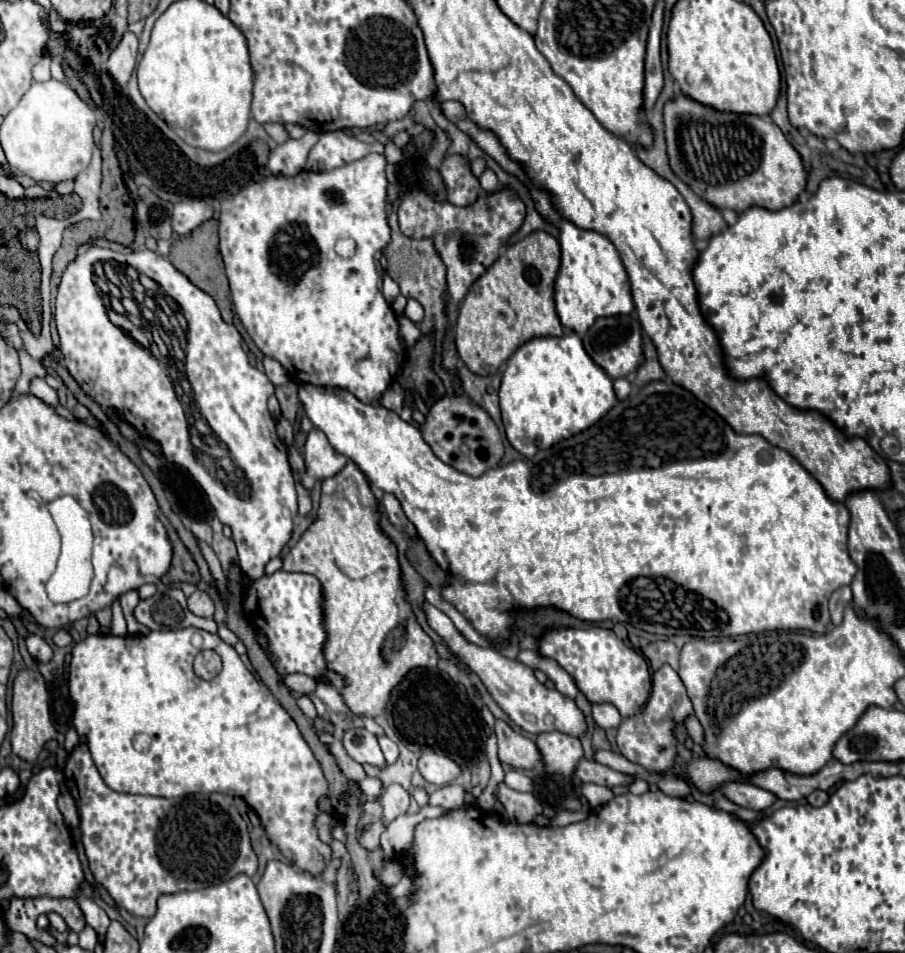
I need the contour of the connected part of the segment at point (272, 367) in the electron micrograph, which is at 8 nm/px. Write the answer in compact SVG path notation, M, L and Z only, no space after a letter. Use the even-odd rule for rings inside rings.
M264 357L262 363L264 363L264 373L268 375L268 379L270 379L274 385L284 385L284 383L290 379L290 375L286 373L286 369L284 369L278 361L274 361L274 359L270 359L270 357Z

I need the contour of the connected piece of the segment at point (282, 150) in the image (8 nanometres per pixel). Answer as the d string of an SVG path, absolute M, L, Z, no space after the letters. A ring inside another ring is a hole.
M308 131L302 139L288 139L270 153L268 169L274 175L298 175L306 167L306 157L312 143L316 143L314 131Z

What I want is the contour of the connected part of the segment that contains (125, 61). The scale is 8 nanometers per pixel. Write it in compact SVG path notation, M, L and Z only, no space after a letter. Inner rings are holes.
M126 33L120 41L120 45L112 51L108 63L106 63L106 73L110 75L110 79L120 85L126 87L130 81L130 75L136 67L136 53L138 53L138 39L134 33Z

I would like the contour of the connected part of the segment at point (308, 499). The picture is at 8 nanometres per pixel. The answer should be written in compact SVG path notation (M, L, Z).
M298 483L296 489L298 489L298 515L304 517L312 511L312 495L302 483Z

